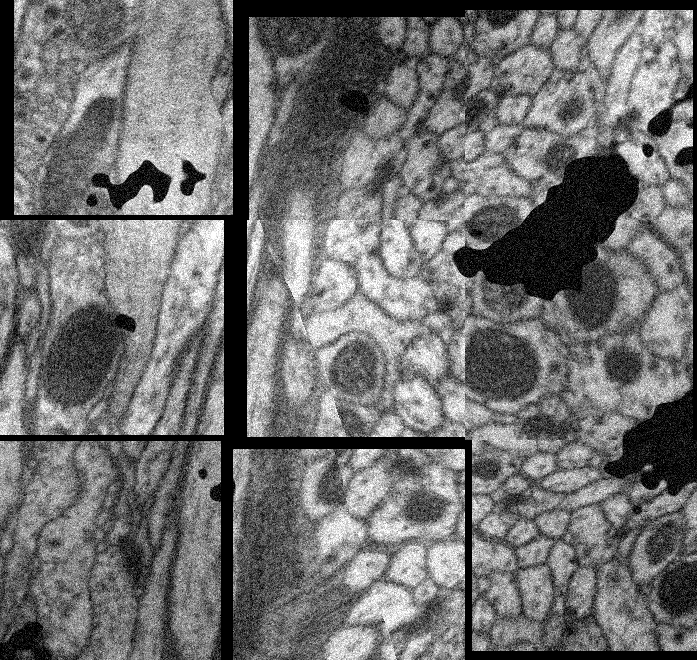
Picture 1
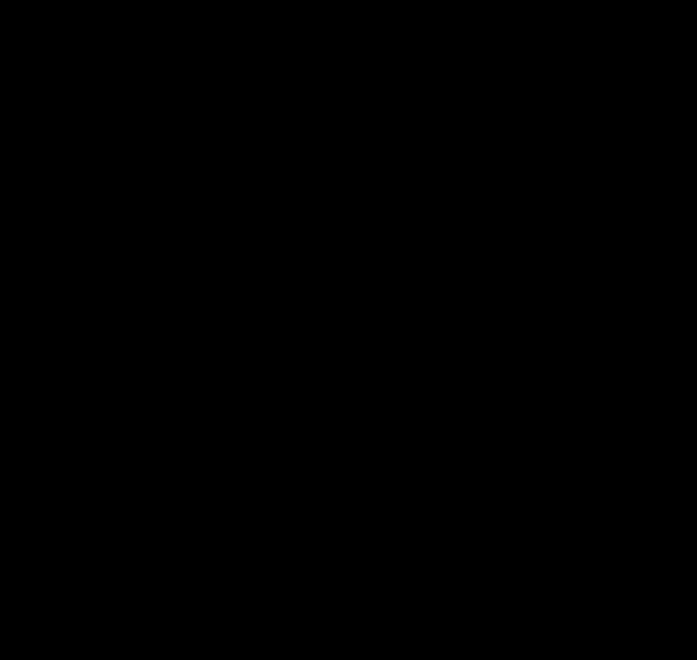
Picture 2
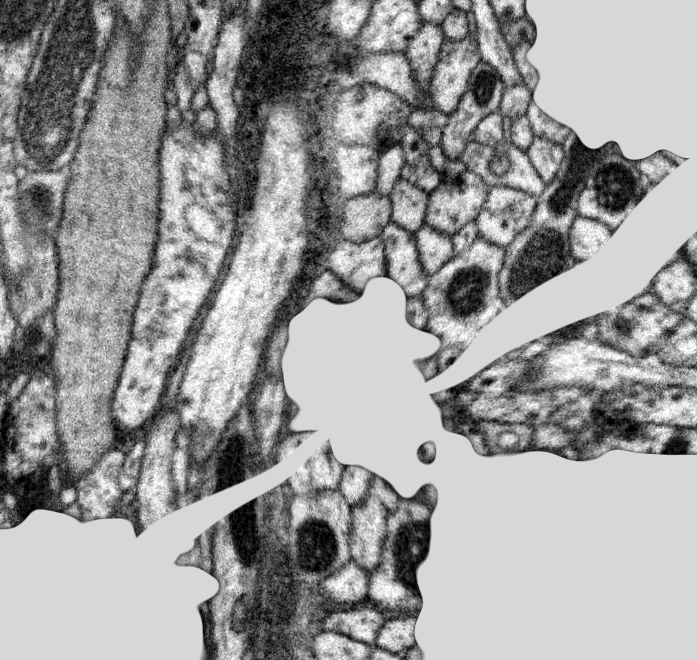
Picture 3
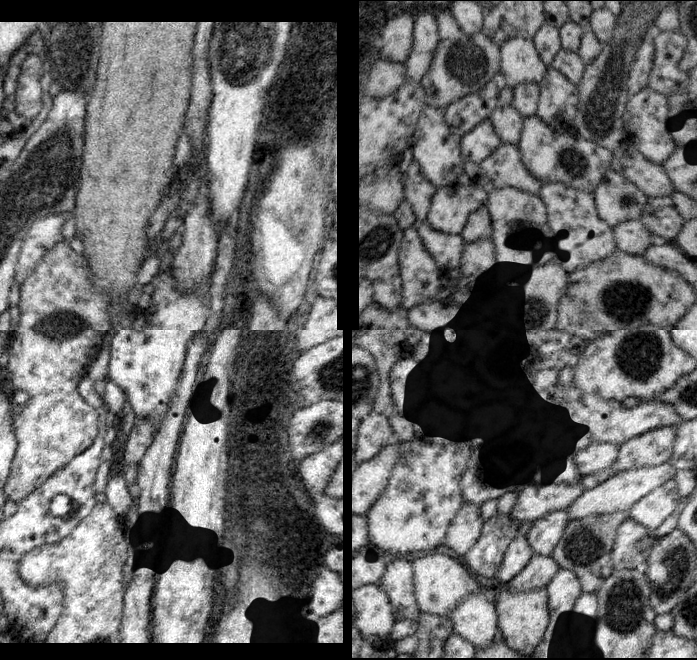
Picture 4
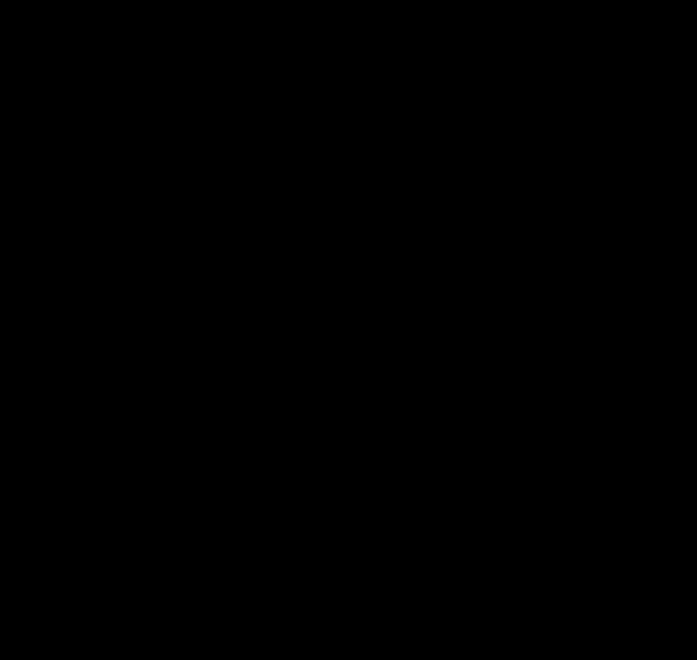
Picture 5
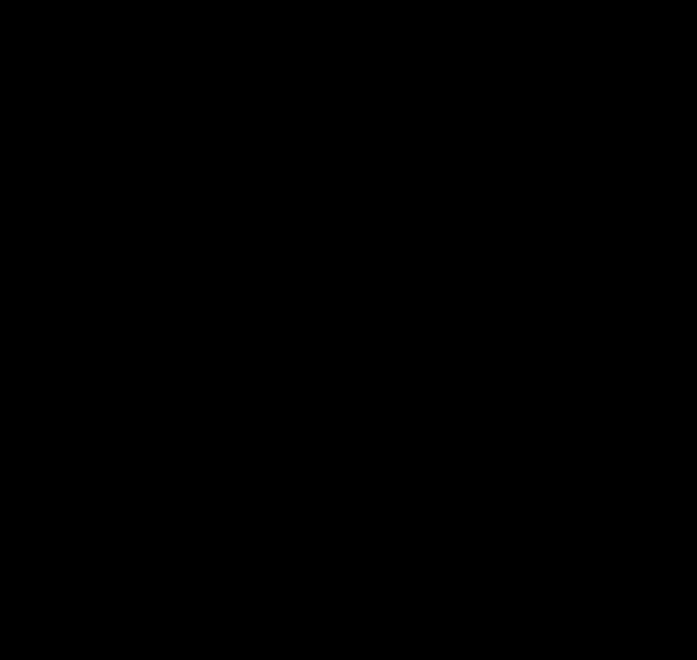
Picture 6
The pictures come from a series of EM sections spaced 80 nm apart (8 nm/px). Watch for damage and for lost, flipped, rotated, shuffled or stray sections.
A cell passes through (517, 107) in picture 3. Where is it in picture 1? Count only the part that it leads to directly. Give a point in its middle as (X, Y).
(513, 110)

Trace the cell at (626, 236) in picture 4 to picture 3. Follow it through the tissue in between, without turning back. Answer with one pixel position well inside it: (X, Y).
(676, 285)

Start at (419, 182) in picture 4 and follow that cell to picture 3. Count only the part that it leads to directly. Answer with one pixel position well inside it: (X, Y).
(409, 207)

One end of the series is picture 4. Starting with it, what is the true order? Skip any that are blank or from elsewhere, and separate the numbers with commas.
4, 1, 3

